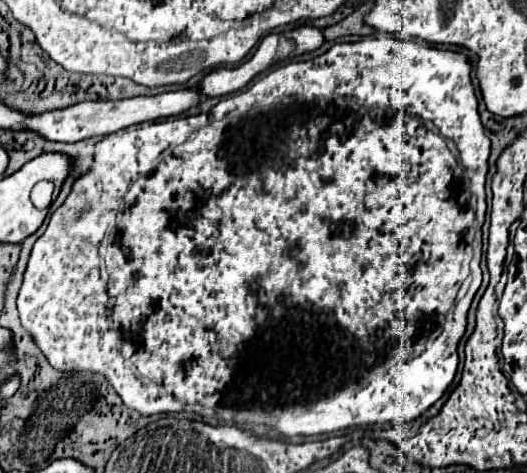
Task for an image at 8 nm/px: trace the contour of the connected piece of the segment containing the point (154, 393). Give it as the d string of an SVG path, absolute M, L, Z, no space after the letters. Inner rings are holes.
M367 36L367 38L365 38L365 40L359 40L359 42L343 42L343 44L335 44L335 46L333 46L333 48L331 48L331 50L327 50L327 52L325 52L325 54L321 54L321 56L317 56L317 58L311 58L311 60L305 60L305 61L296 61L296 60L295 60L295 59L293 59L293 60L290 60L290 61L288 61L288 60L287 60L287 61L285 61L285 63L282 63L282 64L276 64L276 65L275 65L275 66L277 66L277 68L275 68L275 70L271 70L271 72L269 72L269 74L265 74L265 73L266 73L266 72L264 72L264 73L262 73L262 74L260 74L260 75L259 75L259 76L257 76L257 77L256 77L256 78L254 78L254 80L253 80L253 81L252 81L252 82L251 82L251 83L250 83L250 84L248 84L248 85L247 85L247 86L246 86L246 87L244 87L244 88L243 88L243 89L242 89L242 90L243 90L243 92L239 92L239 94L233 94L233 96L229 96L229 100L225 100L225 102L219 102L219 106L215 106L215 108L213 108L213 110L211 110L211 112L209 112L209 114L199 114L199 116L189 116L189 118L179 118L179 120L167 120L167 121L164 121L164 122L163 122L163 124L161 124L161 122L145 122L145 123L142 123L142 124L139 124L139 125L133 125L133 126L129 126L129 127L127 127L127 128L125 128L125 129L123 129L123 130L119 130L119 132L115 132L115 134L111 134L111 136L105 136L105 138L103 138L103 140L101 140L101 142L97 142L97 148L95 148L95 164L93 164L93 168L91 168L91 170L89 170L89 172L87 172L87 174L85 174L85 176L81 176L81 178L79 178L79 180L75 180L75 184L73 184L73 190L71 190L71 194L69 194L69 196L67 196L67 200L65 200L65 204L63 204L63 206L61 206L61 208L57 208L57 210L55 210L55 212L53 212L53 216L51 216L51 220L49 220L49 226L47 226L47 230L45 230L45 234L43 234L43 236L41 236L41 238L39 238L39 240L37 240L37 242L35 242L35 246L33 246L33 250L31 250L31 258L29 258L29 262L27 262L27 270L25 270L25 278L23 278L23 286L21 286L21 290L19 290L19 296L17 296L17 310L19 310L19 318L21 318L21 324L23 324L23 328L25 328L25 330L27 330L27 332L29 332L29 334L31 334L31 338L33 338L33 342L35 342L35 346L37 346L37 348L39 348L39 350L41 350L41 352L43 352L43 356L45 356L45 358L47 358L47 360L49 360L49 364L51 364L51 366L53 366L53 368L55 368L55 370L59 370L59 372L93 372L93 374L101 374L101 376L105 376L105 378L107 378L107 382L109 382L109 384L111 384L111 386L113 386L113 390L115 390L115 392L117 392L117 394L119 394L119 398L121 398L121 400L123 400L123 404L125 404L125 406L127 406L127 408L131 408L131 410L137 410L137 412L139 412L139 414L141 414L141 416L153 416L153 414L171 414L171 412L183 412L183 410L185 410L185 412L195 412L195 414L201 414L201 416L205 416L205 418L215 418L215 420L223 420L223 422L235 422L235 424L263 424L263 426L267 426L267 428L273 428L273 430L275 430L275 432L277 432L277 434L279 434L279 436L283 436L283 438L293 438L293 436L319 436L319 434L333 434L333 432L337 432L337 430L345 430L345 428L353 428L353 426L369 426L369 424L387 424L387 422L393 422L393 424L395 424L395 422L399 422L399 424L401 424L401 422L413 422L413 420L417 420L417 418L419 418L419 416L421 416L421 414L423 414L423 412L425 412L425 410L427 410L427 408L429 408L429 406L433 406L433 404L435 404L435 402L437 402L437 400L439 400L439 398L441 398L441 396L443 396L443 394L445 394L445 390L447 390L447 388L449 388L449 384L451 384L451 382L453 382L453 378L455 378L455 372L457 372L457 367L458 367L458 364L459 364L459 356L458 356L458 353L457 353L457 347L458 347L458 344L459 344L459 340L461 340L461 336L463 336L463 334L465 334L465 318L467 318L467 312L469 312L469 306L471 306L471 303L472 303L472 301L473 301L473 298L474 298L474 296L471 296L471 302L455 302L455 298L461 298L461 296L465 296L465 292L467 292L467 288L471 288L471 280L465 280L465 278L467 278L467 276L469 276L469 268L471 268L471 258L473 258L473 256L475 256L475 254L481 254L481 258L482 258L482 236L481 236L481 226L482 226L482 224L483 224L483 223L484 223L484 221L485 221L485 214L486 214L486 209L487 209L487 203L486 203L486 193L485 193L485 183L486 183L486 176L487 176L487 173L488 173L488 169L489 169L489 166L488 166L488 159L483 159L483 156L489 156L489 150L491 150L491 142L489 142L489 138L487 138L487 136L485 136L485 130L483 130L483 124L481 124L481 118L479 118L479 112L477 112L477 96L475 96L475 90L473 90L473 84L471 84L471 70L473 70L473 68L471 68L471 62L469 62L469 60L467 60L467 56L465 56L465 54L461 54L461 52L453 52L453 50L439 50L439 48L431 48L431 46L419 46L419 44L415 44L415 42L405 42L405 40L399 40L399 38L391 38L391 36L387 36L387 38L373 38L373 36ZM317 98L321 98L321 100L325 100L325 102L329 102L329 100L335 100L335 98L339 98L339 104L333 104L333 102L331 102L331 108L323 108L323 112L319 112L319 106L315 106L315 104L313 104L313 102L311 102L311 100L317 100ZM281 100L283 100L283 106L277 106L277 110L273 110L273 108L271 108L271 106L273 106L273 104L275 104L275 102L281 102ZM263 110L273 110L273 112L283 112L283 116L307 116L307 120L299 120L299 124L297 124L297 126L295 126L295 124L293 124L293 126L279 126L279 124L277 124L277 122L275 122L275 120L279 120L279 118L277 118L277 116L273 116L273 112L263 112ZM317 116L331 116L331 118L333 118L333 122L331 122L331 126L329 126L329 128L327 128L327 130L317 130L317 128L315 128L315 126L313 126L313 120L315 120L315 118L317 118ZM447 139L450 139L450 140L452 140L452 141L453 141L453 142L454 142L454 143L455 143L455 144L456 144L456 147L457 147L457 149L458 149L458 152L459 152L459 160L458 160L458 158L457 158L457 156L455 156L455 155L454 155L454 154L453 154L453 153L452 153L452 152L451 152L451 150L449 150L449 148L448 148L448 147L447 147L447 142L446 142L446 140L447 140Z

